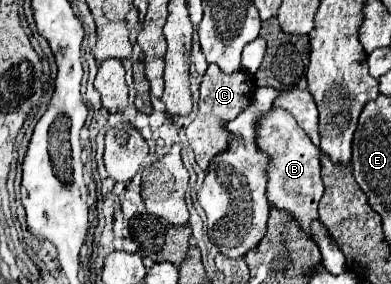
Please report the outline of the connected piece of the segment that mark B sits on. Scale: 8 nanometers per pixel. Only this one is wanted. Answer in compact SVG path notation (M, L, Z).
M272 106L272 110L262 114L256 124L254 142L258 150L270 158L266 170L268 204L290 214L310 238L310 222L318 220L318 202L324 194L324 184L320 178L320 148L316 148L306 132L300 130L294 116L278 106Z

